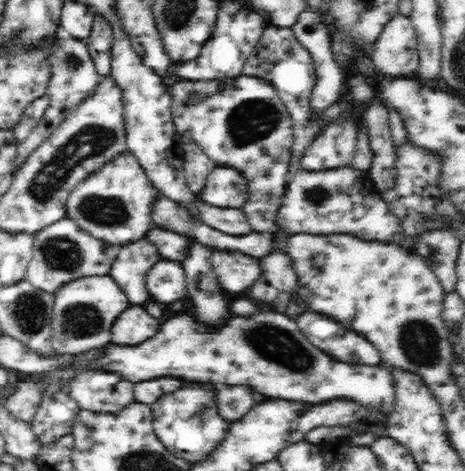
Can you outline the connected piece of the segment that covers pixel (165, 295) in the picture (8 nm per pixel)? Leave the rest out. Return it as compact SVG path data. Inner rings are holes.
M161 258L146 274L146 288L151 298L165 306L187 299L187 287L181 261Z

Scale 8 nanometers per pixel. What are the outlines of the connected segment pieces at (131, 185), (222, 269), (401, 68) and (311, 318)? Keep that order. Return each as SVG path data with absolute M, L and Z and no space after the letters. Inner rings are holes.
M130 152L116 155L99 171L88 175L68 196L67 217L75 220L80 229L99 237L105 243L121 247L140 240L153 228L152 206L160 197L146 169Z
M212 251L212 272L219 286L228 292L246 291L261 275L259 259L240 251Z
M398 14L378 35L373 44L371 62L388 75L412 75L417 72L419 54L417 36L408 17Z
M306 310L294 319L312 344L326 353L330 352L336 360L360 365L380 364L380 354L368 339L344 328L331 317Z

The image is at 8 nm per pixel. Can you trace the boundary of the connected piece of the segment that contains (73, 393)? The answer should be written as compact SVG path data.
M90 369L86 372L77 373L68 382L69 395L79 404L80 409L94 413L115 414L135 402L135 384L122 380L115 372L102 369Z

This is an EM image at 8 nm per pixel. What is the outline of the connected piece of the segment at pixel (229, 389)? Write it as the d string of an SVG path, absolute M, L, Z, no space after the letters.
M248 384L216 387L216 398L219 412L232 423L266 399L262 392L252 389Z

